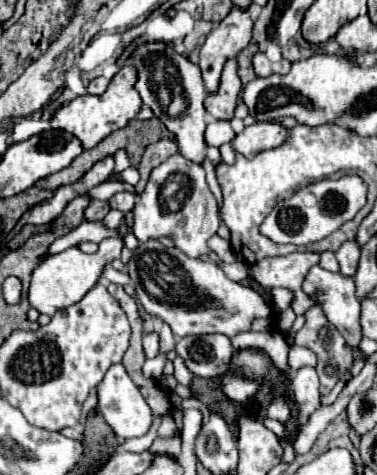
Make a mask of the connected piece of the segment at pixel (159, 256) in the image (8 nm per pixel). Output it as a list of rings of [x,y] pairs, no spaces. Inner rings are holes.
[[[148,239],[132,251],[128,273],[138,303],[150,315],[166,321],[178,337],[204,333],[224,333],[234,337],[238,333],[248,333],[254,319],[272,317],[272,301],[268,297],[252,287],[230,281],[218,265],[182,255],[178,247],[168,249],[158,239]]]

